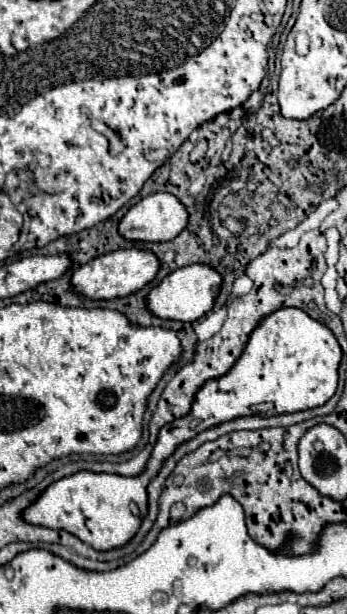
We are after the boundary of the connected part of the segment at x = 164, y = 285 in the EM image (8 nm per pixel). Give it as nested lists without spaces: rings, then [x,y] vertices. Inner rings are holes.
[[[205,264],[183,266],[183,268],[177,268],[175,272],[171,272],[169,276],[165,276],[163,282],[159,286],[155,286],[147,294],[145,306],[151,308],[151,314],[161,318],[161,320],[195,322],[205,312],[209,312],[213,308],[213,302],[215,302],[215,296],[219,292],[219,286],[221,286],[221,276],[213,268],[209,268]]]

